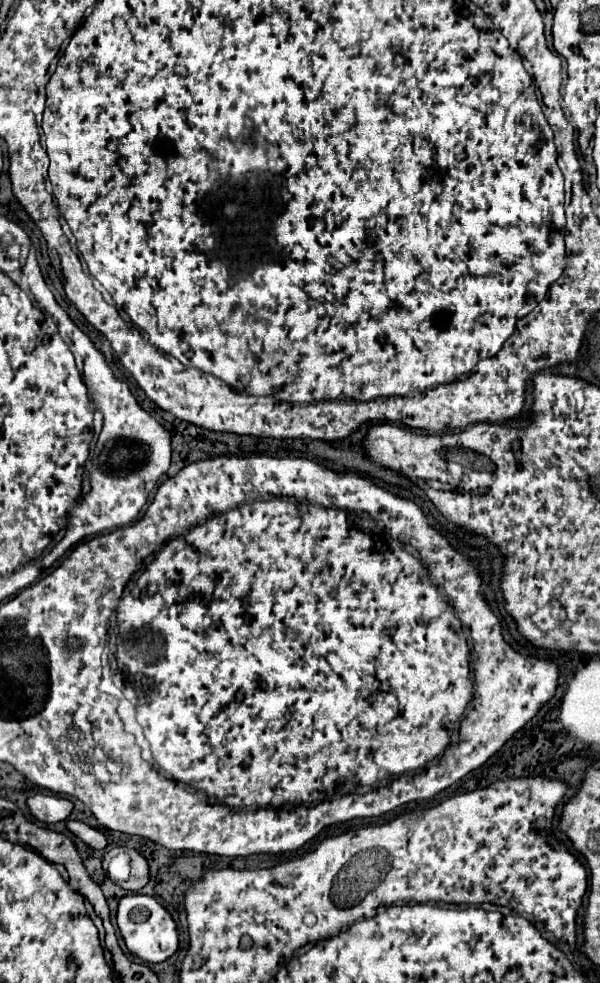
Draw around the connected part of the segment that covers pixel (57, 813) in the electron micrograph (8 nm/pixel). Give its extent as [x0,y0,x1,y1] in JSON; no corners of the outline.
[27,794,73,824]

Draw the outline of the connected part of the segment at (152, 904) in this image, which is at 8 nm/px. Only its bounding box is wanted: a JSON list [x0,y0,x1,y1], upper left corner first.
[117,894,179,964]

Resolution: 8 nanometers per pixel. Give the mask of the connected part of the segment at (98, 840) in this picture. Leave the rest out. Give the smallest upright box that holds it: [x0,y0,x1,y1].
[65,820,107,850]

